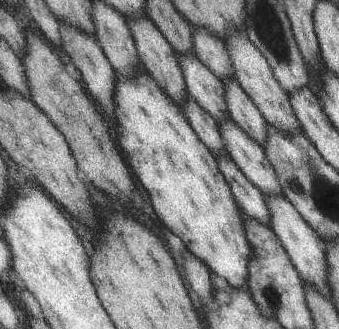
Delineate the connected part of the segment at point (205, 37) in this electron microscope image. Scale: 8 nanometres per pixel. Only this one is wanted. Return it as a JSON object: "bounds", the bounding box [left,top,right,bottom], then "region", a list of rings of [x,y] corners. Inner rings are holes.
{"bounds":[192,27,233,83],"region":[[[192,27],[192,41],[194,55],[204,65],[216,74],[223,83],[228,78],[233,77],[233,70],[231,67],[231,59],[226,51],[224,41],[218,36],[211,34],[206,28],[194,28]]]}

